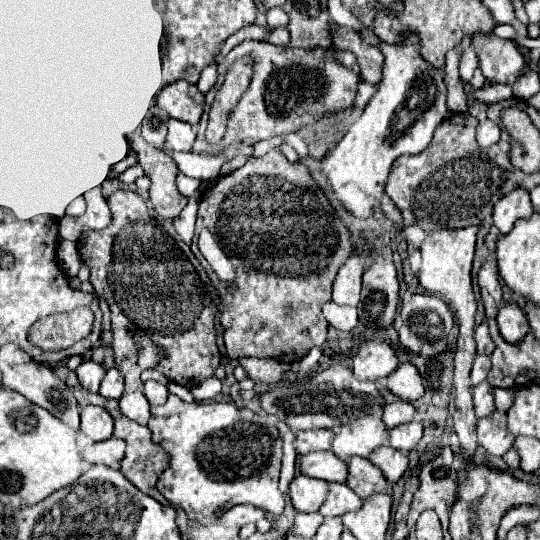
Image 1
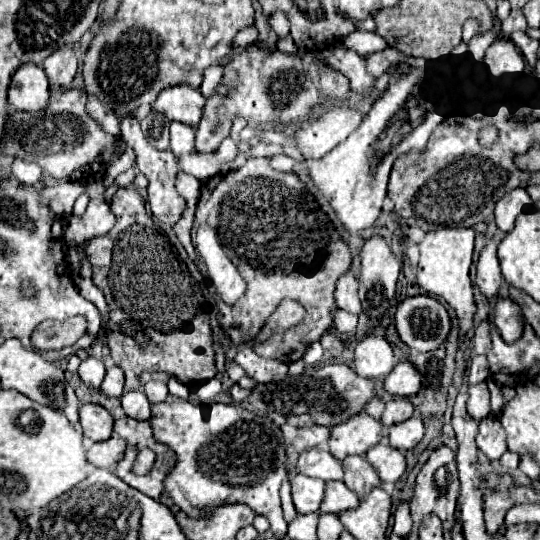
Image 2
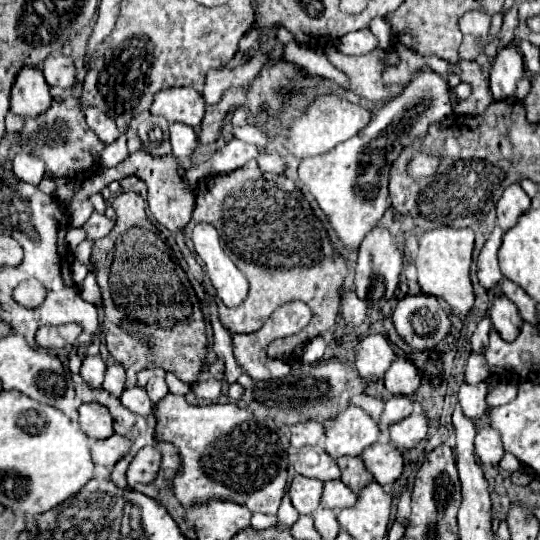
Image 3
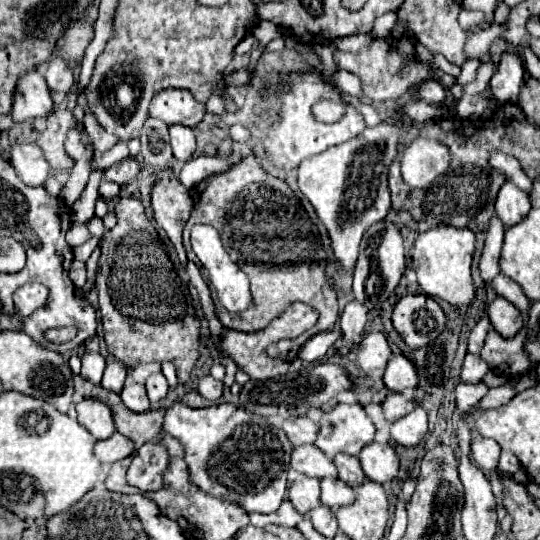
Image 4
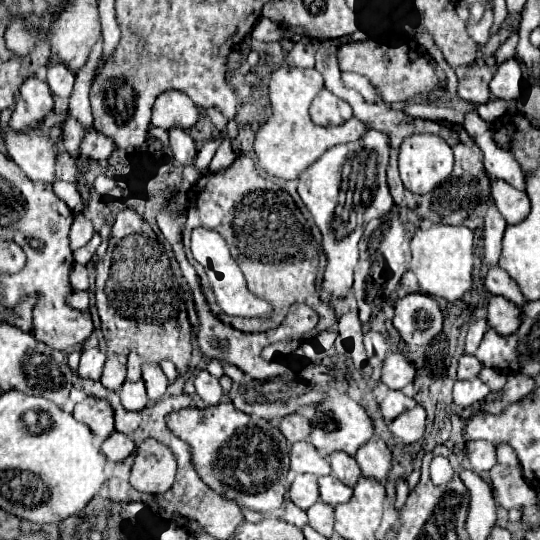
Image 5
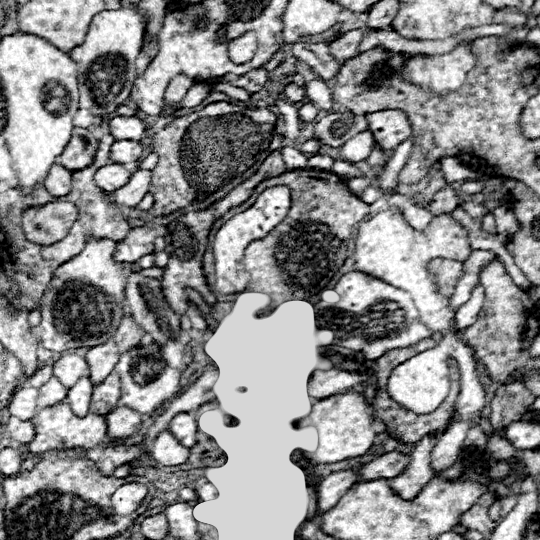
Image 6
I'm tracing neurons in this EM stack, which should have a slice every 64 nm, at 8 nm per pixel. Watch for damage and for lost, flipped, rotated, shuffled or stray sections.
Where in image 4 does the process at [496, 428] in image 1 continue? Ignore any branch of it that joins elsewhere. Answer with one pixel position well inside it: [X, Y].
[485, 452]

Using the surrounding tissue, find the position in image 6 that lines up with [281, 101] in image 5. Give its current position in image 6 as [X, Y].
[434, 228]

